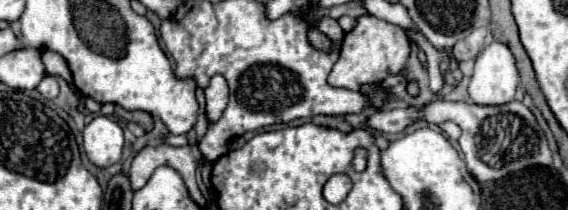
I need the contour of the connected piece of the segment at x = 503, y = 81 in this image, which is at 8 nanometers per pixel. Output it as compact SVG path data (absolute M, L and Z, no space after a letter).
M491 42L475 62L475 72L467 88L473 104L499 106L515 98L519 74L507 44Z

